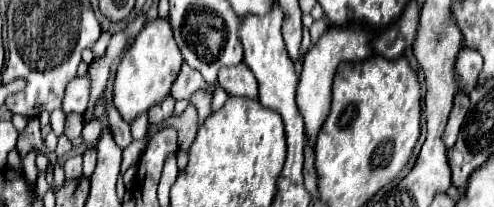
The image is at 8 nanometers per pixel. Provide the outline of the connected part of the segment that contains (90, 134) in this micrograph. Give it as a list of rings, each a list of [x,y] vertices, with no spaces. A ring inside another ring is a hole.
[[[92,119],[88,125],[85,125],[82,130],[82,139],[87,144],[86,149],[90,149],[94,146],[96,139],[101,132],[101,125],[98,119]]]

